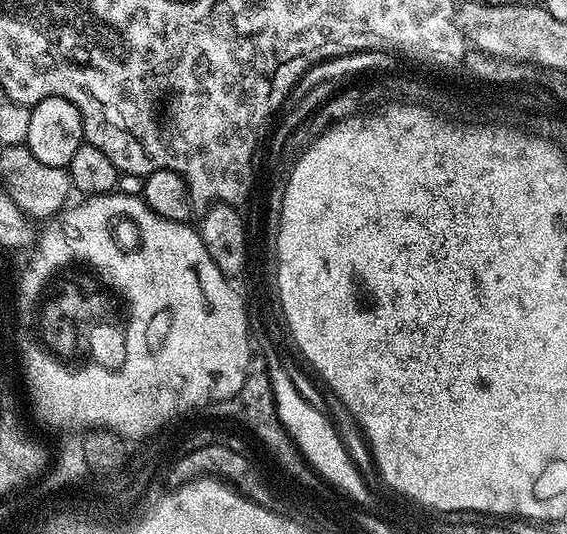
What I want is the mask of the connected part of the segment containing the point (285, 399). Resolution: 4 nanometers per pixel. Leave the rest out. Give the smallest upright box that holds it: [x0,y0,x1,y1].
[264,346,373,506]

